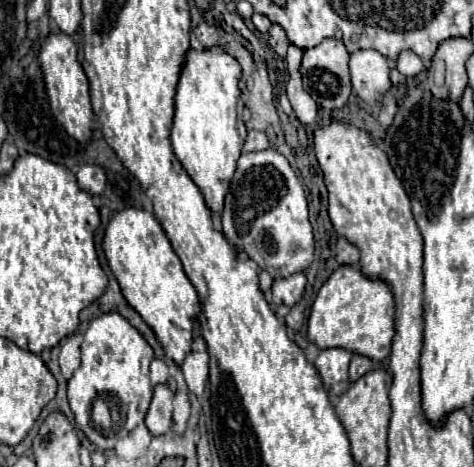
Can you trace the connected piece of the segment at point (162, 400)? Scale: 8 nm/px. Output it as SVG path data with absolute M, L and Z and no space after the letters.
M168 384L154 388L154 398L146 414L146 426L154 436L162 436L172 428L172 400L174 392Z

